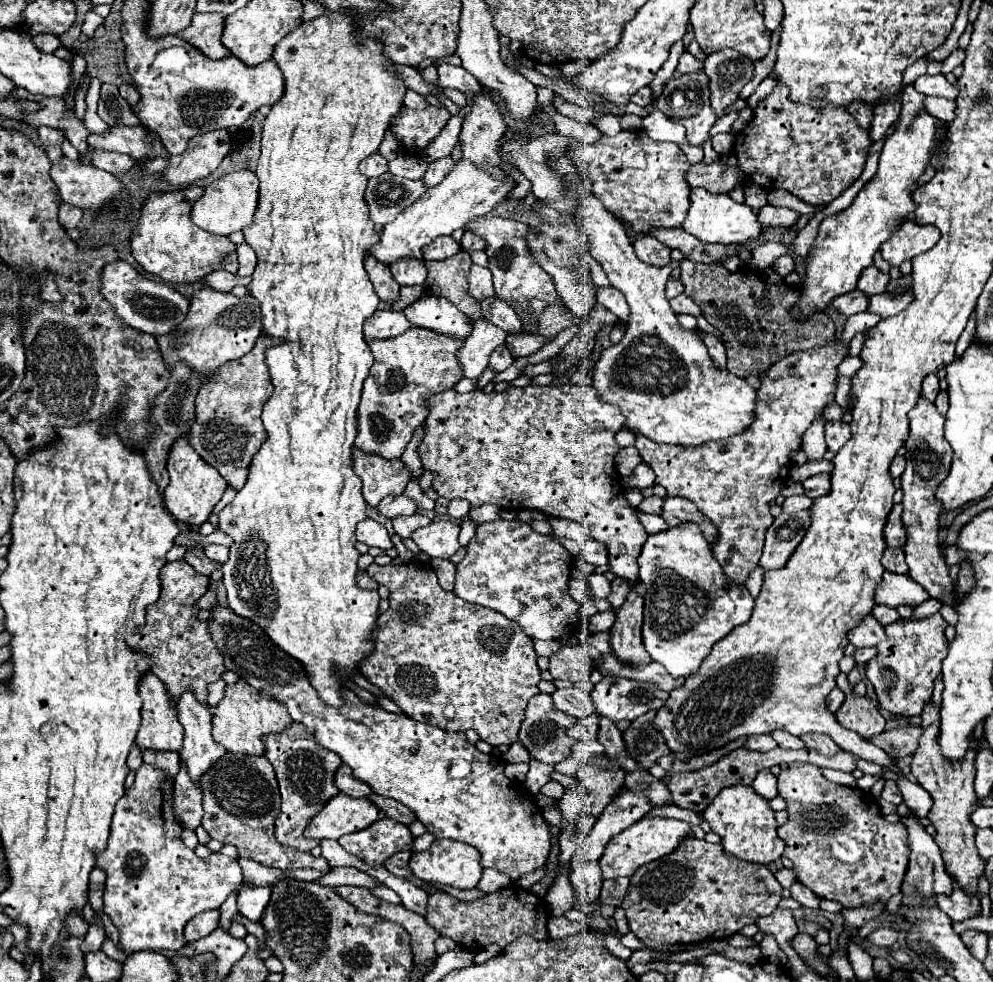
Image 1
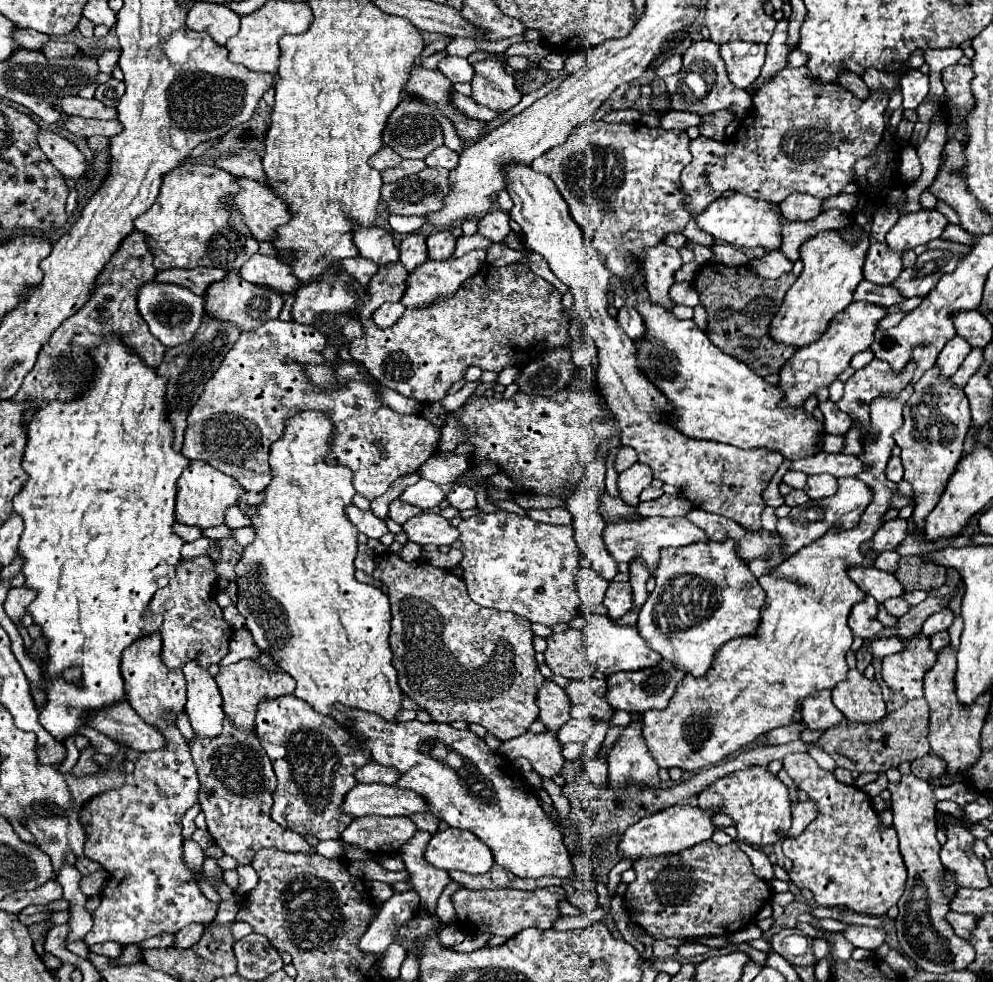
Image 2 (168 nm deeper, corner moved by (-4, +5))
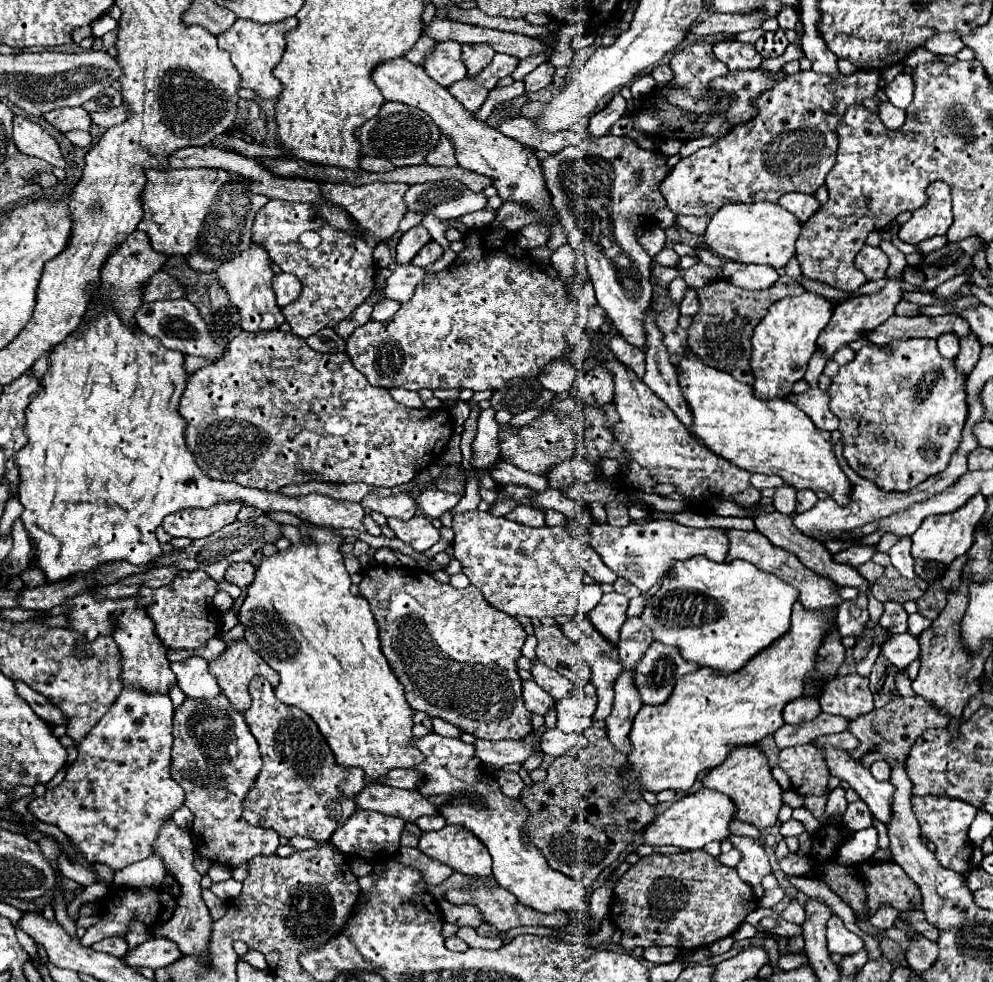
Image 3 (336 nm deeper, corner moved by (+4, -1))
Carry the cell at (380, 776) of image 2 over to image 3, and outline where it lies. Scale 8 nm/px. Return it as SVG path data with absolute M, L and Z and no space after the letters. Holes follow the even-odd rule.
M391 770L387 776L379 778L379 784L413 790L419 784L419 774L415 770Z

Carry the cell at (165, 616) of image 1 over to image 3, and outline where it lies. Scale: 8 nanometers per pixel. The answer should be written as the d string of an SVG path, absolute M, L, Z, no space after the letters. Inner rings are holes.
M203 570L179 572L169 586L161 586L151 592L153 598L147 606L147 614L155 622L155 632L167 650L205 648L207 640L217 636L219 614L213 606L215 592L215 580L211 580L211 576L207 576Z

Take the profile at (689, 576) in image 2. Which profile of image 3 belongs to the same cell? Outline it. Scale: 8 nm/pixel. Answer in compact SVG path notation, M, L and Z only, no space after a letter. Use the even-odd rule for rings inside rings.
M693 556L691 560L675 560L675 564L671 564L669 572L661 580L659 590L647 598L641 620L651 628L657 642L679 648L679 654L687 662L711 668L715 674L723 676L743 668L757 652L787 632L797 596L799 592L793 586L755 568L751 562L733 560L715 564L705 556Z

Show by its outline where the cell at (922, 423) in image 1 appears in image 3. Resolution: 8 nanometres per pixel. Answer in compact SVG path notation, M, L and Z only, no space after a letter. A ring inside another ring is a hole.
M895 340L885 350L863 346L855 360L841 366L829 386L829 408L839 418L843 456L849 466L863 478L885 490L911 490L933 474L947 468L947 460L961 440L961 430L967 418L965 376L955 372L955 362L943 360L935 340Z

